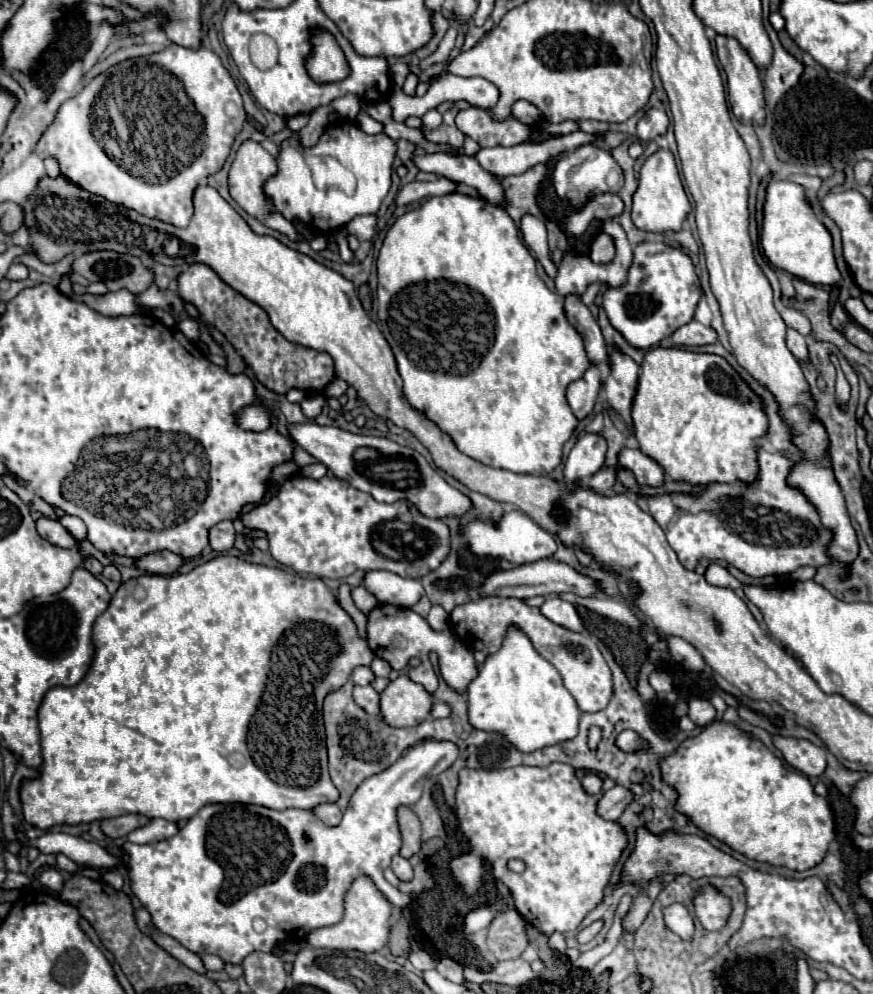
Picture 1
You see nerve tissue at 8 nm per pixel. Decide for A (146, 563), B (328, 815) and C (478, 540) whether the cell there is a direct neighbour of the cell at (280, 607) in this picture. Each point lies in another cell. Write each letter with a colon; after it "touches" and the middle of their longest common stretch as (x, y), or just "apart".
A: touches (161, 574)
B: touches (321, 803)
C: apart

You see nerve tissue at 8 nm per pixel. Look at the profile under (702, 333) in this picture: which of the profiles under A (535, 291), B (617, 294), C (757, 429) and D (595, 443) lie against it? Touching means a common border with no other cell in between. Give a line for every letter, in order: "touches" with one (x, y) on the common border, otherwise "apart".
A: apart
B: touches (681, 325)
C: touches (681, 346)
D: apart

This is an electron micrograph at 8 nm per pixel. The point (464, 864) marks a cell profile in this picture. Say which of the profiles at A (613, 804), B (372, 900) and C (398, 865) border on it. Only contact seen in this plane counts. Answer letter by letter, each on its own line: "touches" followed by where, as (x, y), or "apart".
A: touches (600, 814)
B: apart
C: apart

